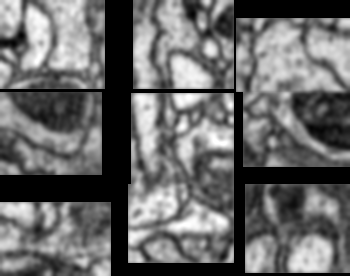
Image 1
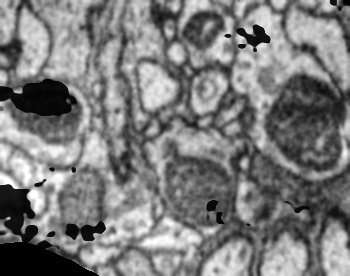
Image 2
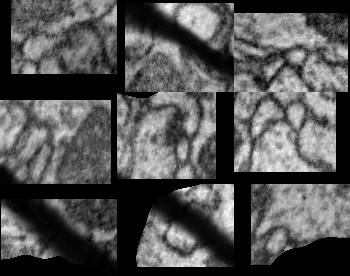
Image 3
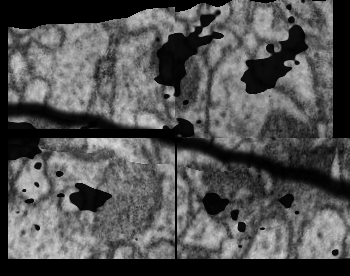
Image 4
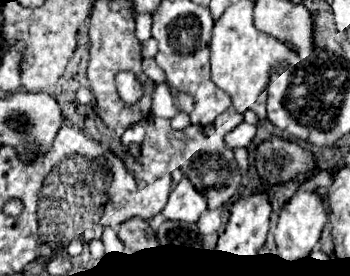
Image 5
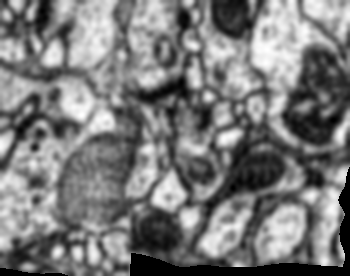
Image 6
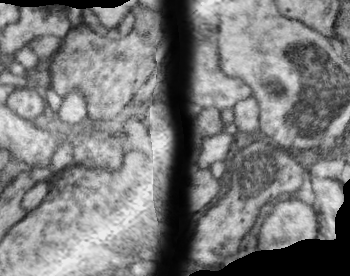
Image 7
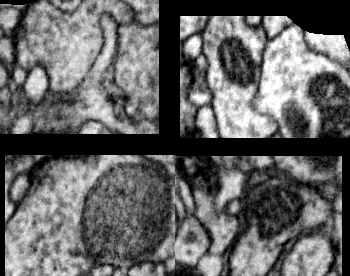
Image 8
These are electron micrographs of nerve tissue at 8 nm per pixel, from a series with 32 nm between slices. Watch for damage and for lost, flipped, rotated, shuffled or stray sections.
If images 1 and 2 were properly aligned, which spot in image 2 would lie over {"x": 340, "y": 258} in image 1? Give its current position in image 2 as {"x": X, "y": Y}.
{"x": 313, "y": 265}

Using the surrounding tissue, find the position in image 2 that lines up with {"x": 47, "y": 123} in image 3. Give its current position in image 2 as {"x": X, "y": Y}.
{"x": 247, "y": 90}

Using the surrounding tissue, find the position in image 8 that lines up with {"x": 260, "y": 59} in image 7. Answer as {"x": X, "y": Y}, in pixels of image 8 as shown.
{"x": 289, "y": 94}

